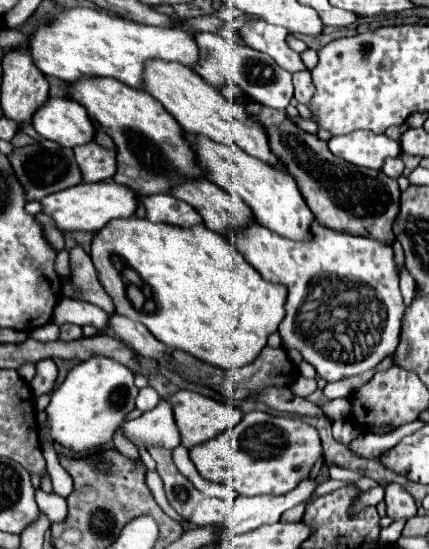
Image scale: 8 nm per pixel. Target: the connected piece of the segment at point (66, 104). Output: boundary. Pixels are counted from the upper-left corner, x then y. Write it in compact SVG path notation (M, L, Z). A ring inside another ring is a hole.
M48 98L34 116L34 130L52 142L66 148L86 144L94 138L94 126L86 114L86 108L72 98Z

